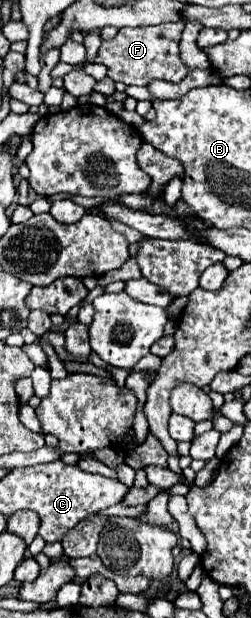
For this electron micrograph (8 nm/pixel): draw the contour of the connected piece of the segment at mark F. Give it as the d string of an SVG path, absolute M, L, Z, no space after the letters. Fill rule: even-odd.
M161 23L137 29L119 29L111 41L103 41L95 63L107 67L107 77L121 81L125 85L149 85L153 79L163 79L179 83L189 71L179 57L179 41L183 33L183 23Z

